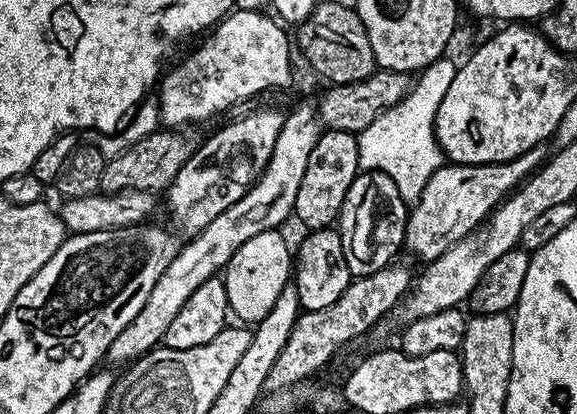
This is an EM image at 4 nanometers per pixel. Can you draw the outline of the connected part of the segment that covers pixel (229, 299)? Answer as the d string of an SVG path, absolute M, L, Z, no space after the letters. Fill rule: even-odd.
M281 231L261 232L256 238L248 238L236 254L232 254L224 269L226 285L226 302L231 313L239 316L239 321L257 322L276 306L276 298L280 290L292 280L292 248L286 245Z

